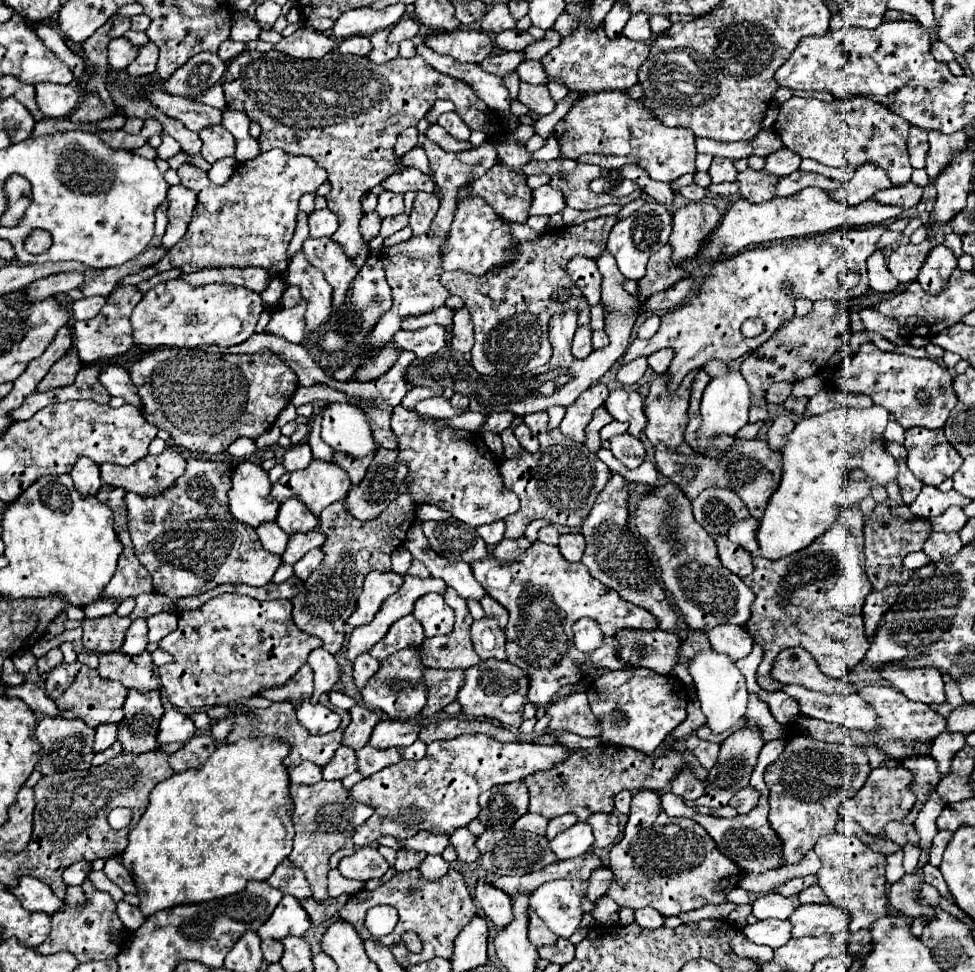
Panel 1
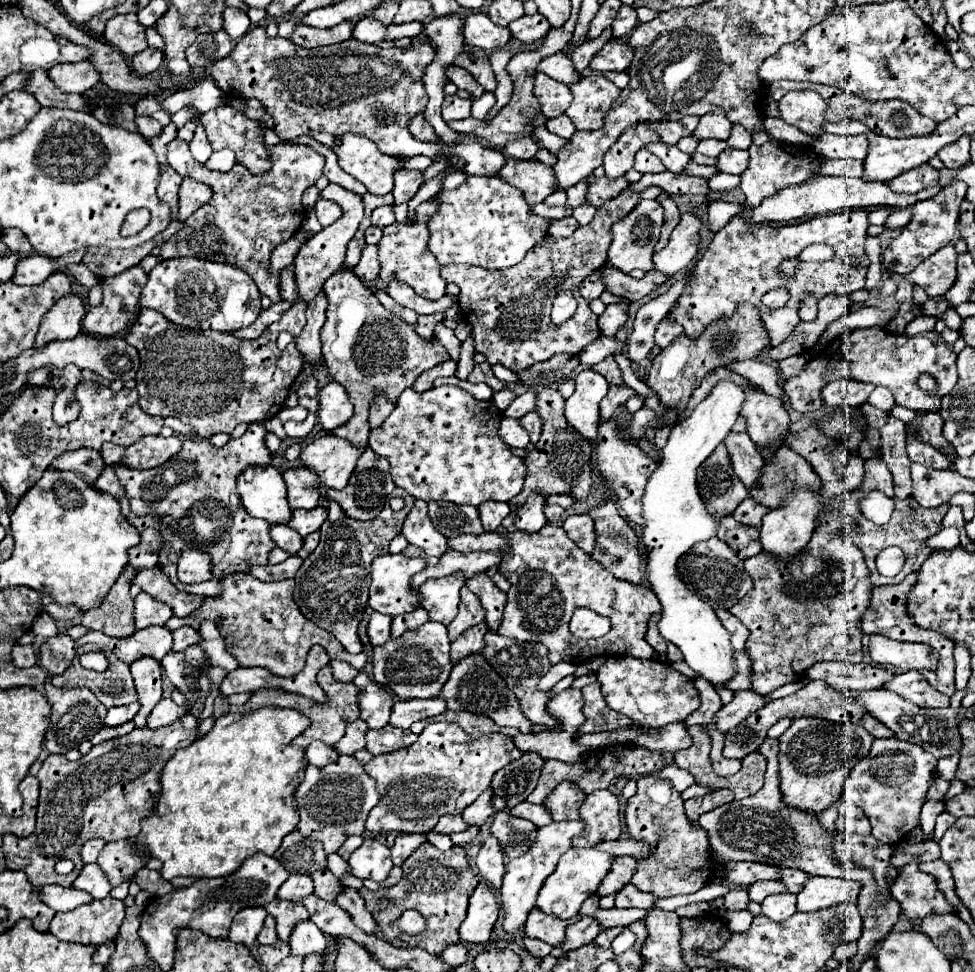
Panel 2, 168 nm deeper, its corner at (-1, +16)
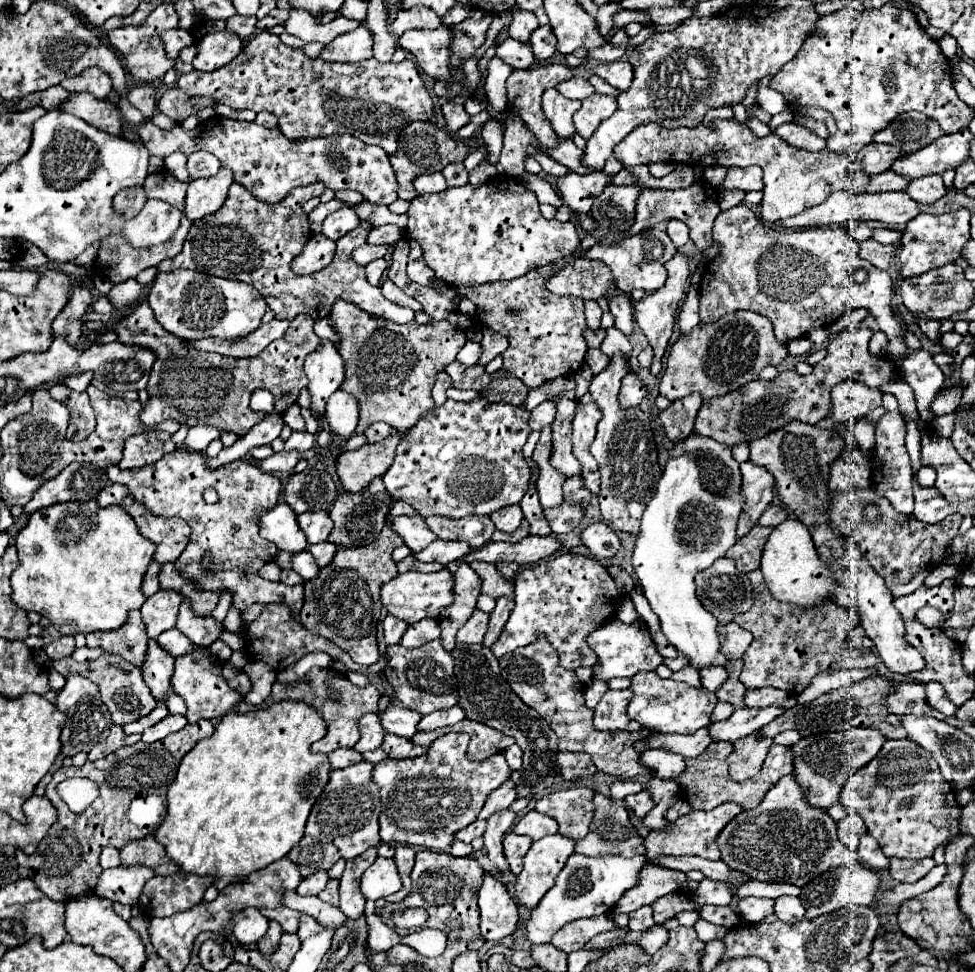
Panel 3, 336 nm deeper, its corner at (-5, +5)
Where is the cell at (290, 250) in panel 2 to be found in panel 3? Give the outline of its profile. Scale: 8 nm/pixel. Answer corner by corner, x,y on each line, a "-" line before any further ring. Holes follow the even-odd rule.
313,235
307,247
303,249
303,255
299,255
295,263
291,263
291,269
299,275
311,275
327,267
333,261
333,255
335,255
335,241
323,235

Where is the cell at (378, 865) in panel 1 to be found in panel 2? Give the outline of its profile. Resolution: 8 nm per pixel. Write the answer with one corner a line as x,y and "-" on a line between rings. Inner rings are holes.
367,836
363,844
351,852
349,866
351,872
361,880
373,878
375,882
383,882
393,868
393,860
387,846
383,846
377,838

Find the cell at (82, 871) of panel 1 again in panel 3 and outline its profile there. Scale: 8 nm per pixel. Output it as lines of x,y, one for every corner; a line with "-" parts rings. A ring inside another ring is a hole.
105,847
101,853
101,867
109,869
109,867
119,867
121,859
119,859
119,849
115,847

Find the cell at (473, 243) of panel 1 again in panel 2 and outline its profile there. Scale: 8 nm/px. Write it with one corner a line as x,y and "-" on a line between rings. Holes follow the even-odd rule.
467,176
465,184
453,190
441,190
435,198
441,200
441,204
439,204
439,212
429,220
429,230
431,230
429,250
435,254
441,266
473,264
487,270
509,268
519,264
523,256
547,236
549,220
535,216
531,206
523,200
523,196
519,196
519,190
509,188
509,184
505,184
497,176

